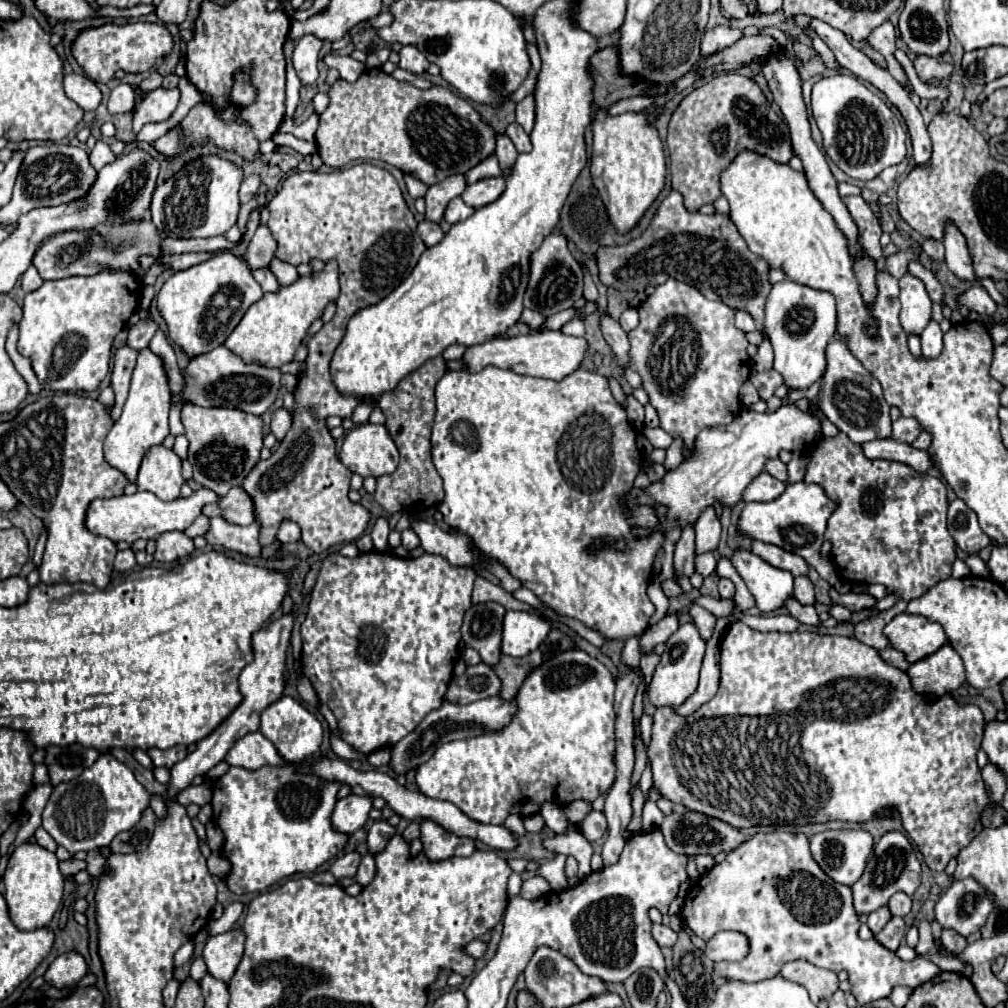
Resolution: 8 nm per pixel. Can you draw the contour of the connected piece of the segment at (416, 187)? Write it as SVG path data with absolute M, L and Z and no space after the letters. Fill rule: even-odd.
M405 173L405 185L407 185L407 191L409 191L409 195L413 199L425 195L425 191L427 191L427 185L425 183L421 183L419 179L415 179L413 175L407 175L407 173Z

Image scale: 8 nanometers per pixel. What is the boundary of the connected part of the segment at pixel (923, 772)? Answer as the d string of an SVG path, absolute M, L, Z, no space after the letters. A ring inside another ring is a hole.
M735 621L729 625L729 629L725 631L723 641L721 641L721 685L719 685L717 695L711 701L707 701L705 705L701 705L689 718L679 715L673 707L667 707L667 705L657 707L653 735L651 735L649 747L647 747L647 757L651 763L651 771L653 771L653 787L665 799L669 799L673 803L683 803L693 811L699 811L707 817L721 819L733 827L751 827L751 825L759 825L759 823L761 825L807 825L807 823L827 823L833 819L849 821L849 823L859 823L859 821L865 823L873 817L875 811L879 811L883 807L895 807L901 815L903 829L909 833L909 837L913 839L913 843L917 845L919 851L923 847L923 861L927 863L927 867L933 871L943 871L947 867L947 863L959 855L961 847L969 845L969 841L975 839L975 835L979 835L983 831L983 825L981 825L983 811L995 809L995 803L991 801L991 797L985 789L981 771L977 767L977 749L981 745L983 727L985 727L985 719L983 719L983 713L979 707L959 705L959 701L955 701L951 693L943 693L941 697L927 697L923 693L917 693L905 671L883 661L877 649L861 643L857 637L819 635L819 633L811 633L811 631L761 633L761 631L747 627L741 621ZM731 743L741 743L741 765L737 765L737 757L735 757L735 751L731 749ZM697 769L701 773L707 773L707 777L697 775L695 773ZM739 783L741 783L741 791L749 791L745 815L739 815L741 791L735 791L735 785L739 785Z

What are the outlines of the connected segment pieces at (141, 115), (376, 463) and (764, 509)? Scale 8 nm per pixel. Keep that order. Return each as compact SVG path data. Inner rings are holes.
M139 85L135 89L135 109L133 109L133 131L139 133L143 125L165 121L177 109L181 91L179 87L165 89L157 87L153 91L141 91Z
M361 423L353 427L343 439L339 457L345 467L361 477L393 473L399 463L399 451L389 429L375 423Z
M797 481L797 483L789 483L785 493L781 497L769 501L769 503L747 503L745 509L741 511L741 517L739 517L739 529L745 535L749 535L751 539L773 543L773 545L777 545L789 553L797 553L811 567L815 567L815 571L825 581L835 585L835 581L839 579L839 573L833 567L833 563L827 563L821 557L821 545L825 541L827 519L831 517L831 513L835 509L837 509L837 503L831 501L819 485Z

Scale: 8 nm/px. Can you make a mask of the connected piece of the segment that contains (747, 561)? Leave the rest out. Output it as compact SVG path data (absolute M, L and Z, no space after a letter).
M735 549L731 563L755 597L759 611L763 613L779 609L787 595L793 593L793 575L765 563L753 551Z

